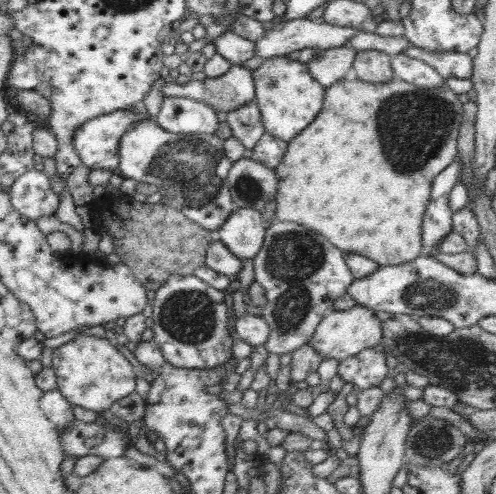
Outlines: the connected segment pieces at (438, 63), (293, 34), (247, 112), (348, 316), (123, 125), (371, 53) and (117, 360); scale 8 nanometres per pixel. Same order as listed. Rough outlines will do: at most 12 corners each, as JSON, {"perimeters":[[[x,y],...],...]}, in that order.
{"perimeters":[[[410,45],[406,56],[423,60],[445,79],[471,78],[473,58]],[[280,21],[255,40],[261,58],[348,44],[357,28]],[[255,101],[227,113],[231,136],[248,149],[265,131]],[[357,304],[322,318],[309,344],[342,361],[381,346],[374,310]],[[141,107],[81,124],[73,145],[91,170],[116,171],[122,135],[150,117]],[[357,51],[353,68],[364,82],[395,78],[391,55]],[[107,338],[52,352],[57,389],[99,412],[134,392],[136,369]]]}

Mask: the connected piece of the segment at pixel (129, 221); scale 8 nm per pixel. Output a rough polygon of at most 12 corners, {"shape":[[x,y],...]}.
{"shape":[[161,202],[88,208],[141,286],[204,267],[214,232]]}

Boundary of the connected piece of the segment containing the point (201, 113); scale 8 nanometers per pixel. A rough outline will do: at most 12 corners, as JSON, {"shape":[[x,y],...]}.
{"shape":[[164,97],[154,121],[174,134],[215,134],[213,108]]}

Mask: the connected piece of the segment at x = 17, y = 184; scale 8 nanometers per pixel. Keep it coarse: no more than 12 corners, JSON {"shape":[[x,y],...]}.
{"shape":[[34,168],[14,181],[14,210],[34,221],[60,206],[51,179]]}

